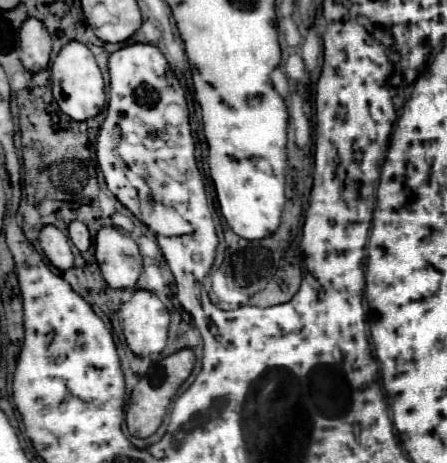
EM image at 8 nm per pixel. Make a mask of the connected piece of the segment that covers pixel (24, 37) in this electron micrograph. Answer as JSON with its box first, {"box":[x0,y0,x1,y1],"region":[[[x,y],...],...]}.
{"box":[19,18,51,74],"region":[[[27,18],[23,22],[19,32],[19,44],[21,44],[19,60],[27,72],[37,74],[47,68],[51,58],[51,36],[39,20]]]}

